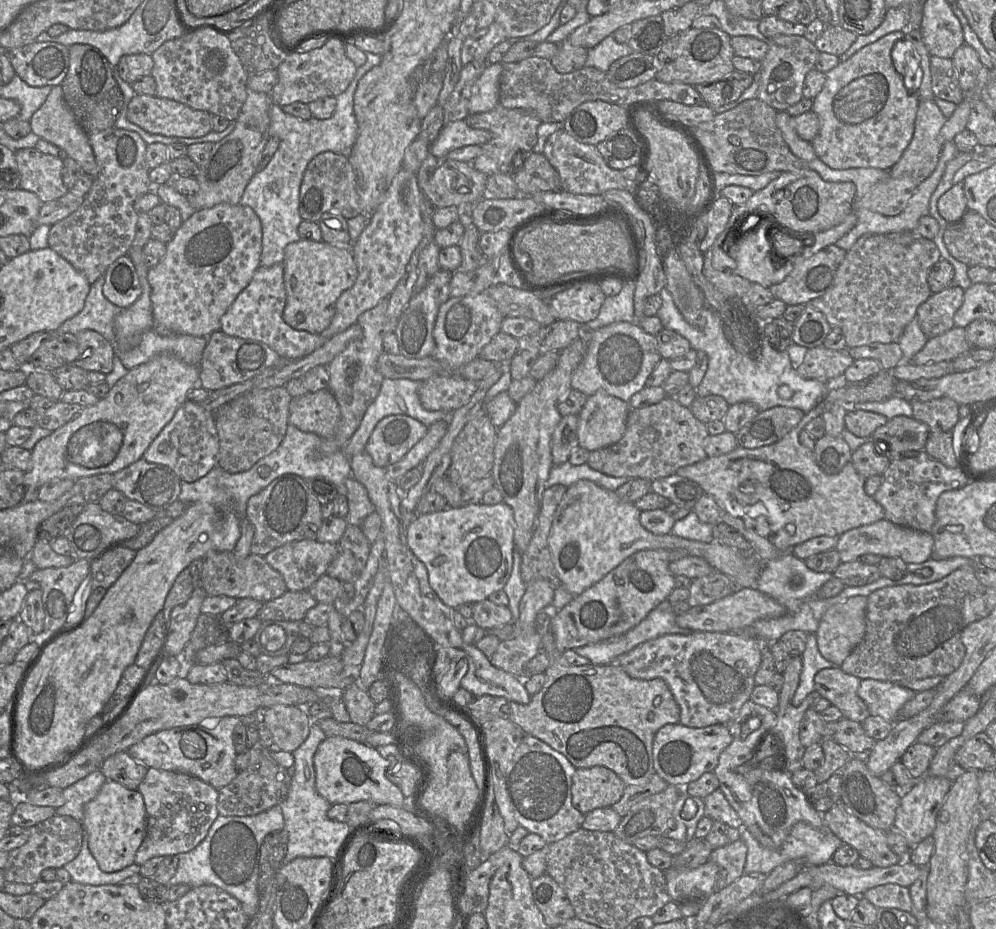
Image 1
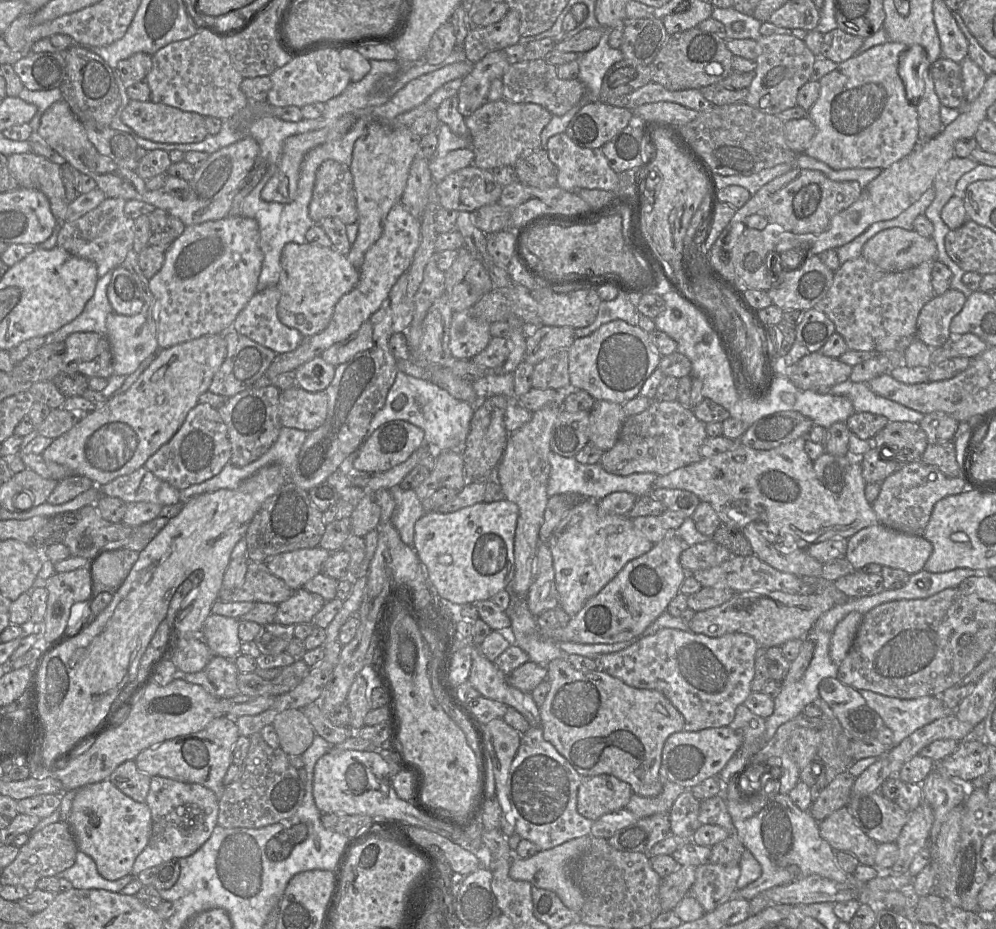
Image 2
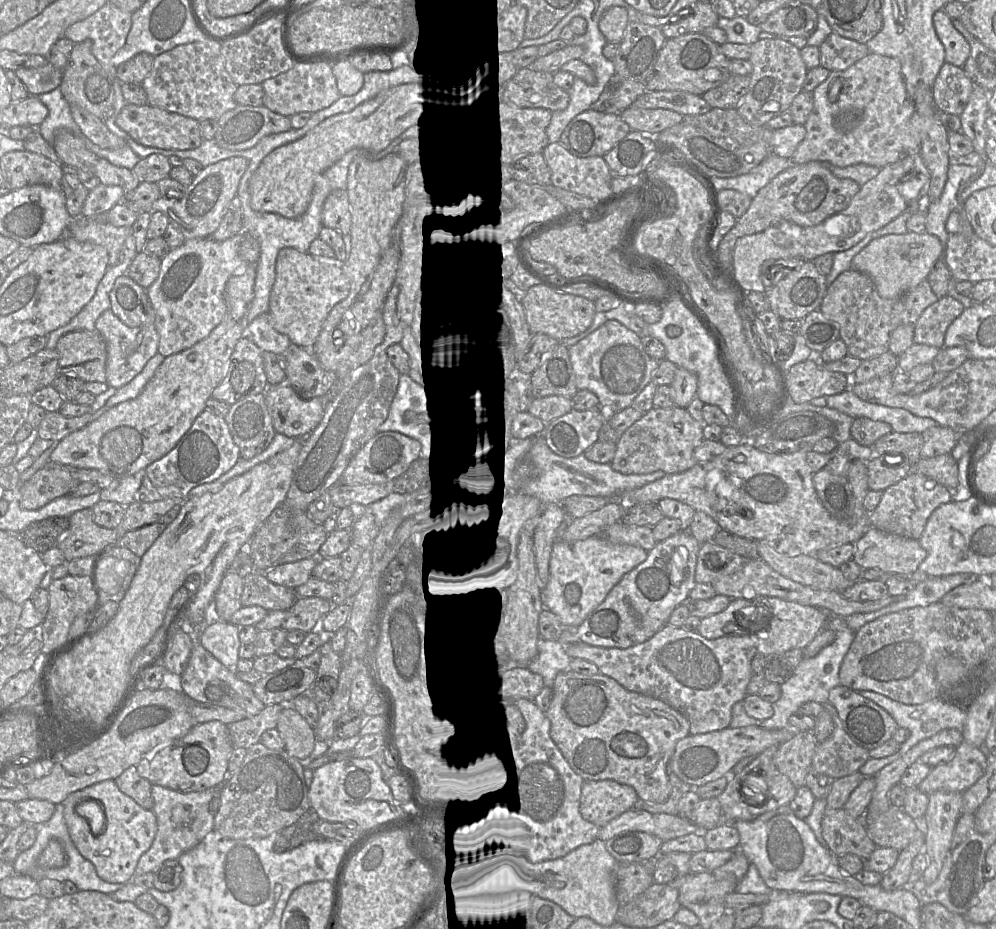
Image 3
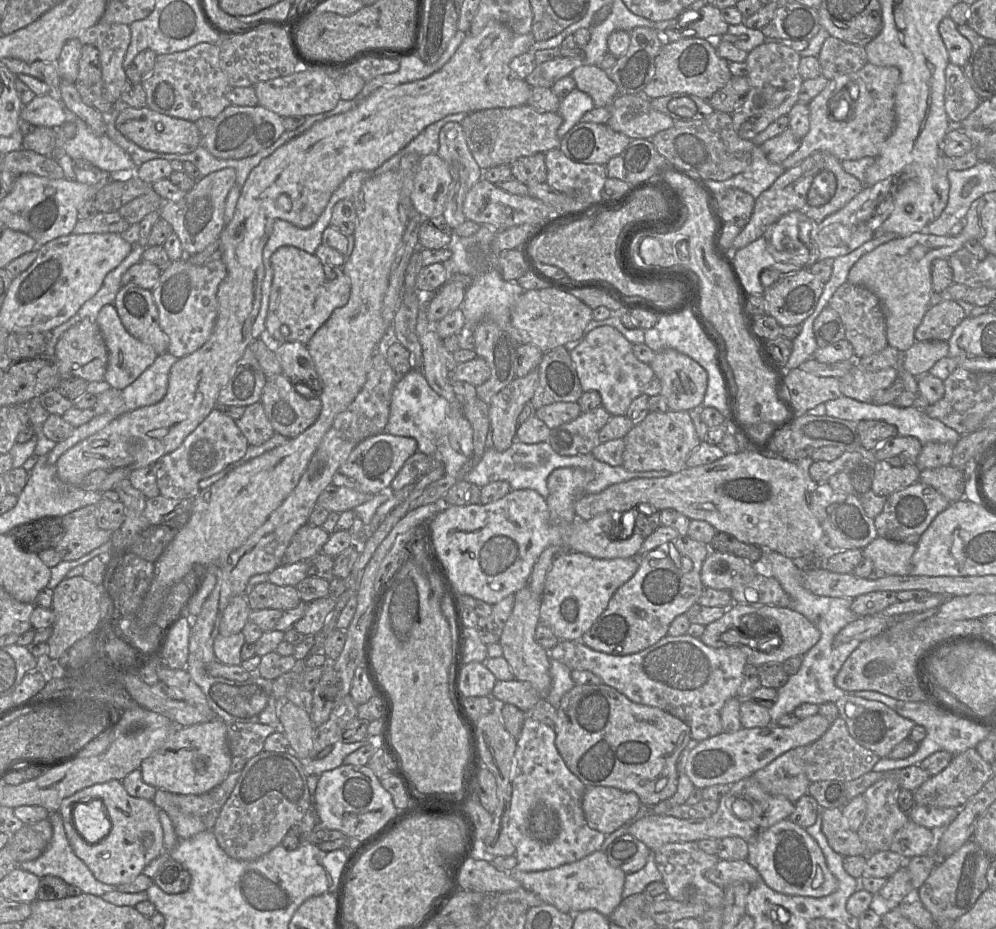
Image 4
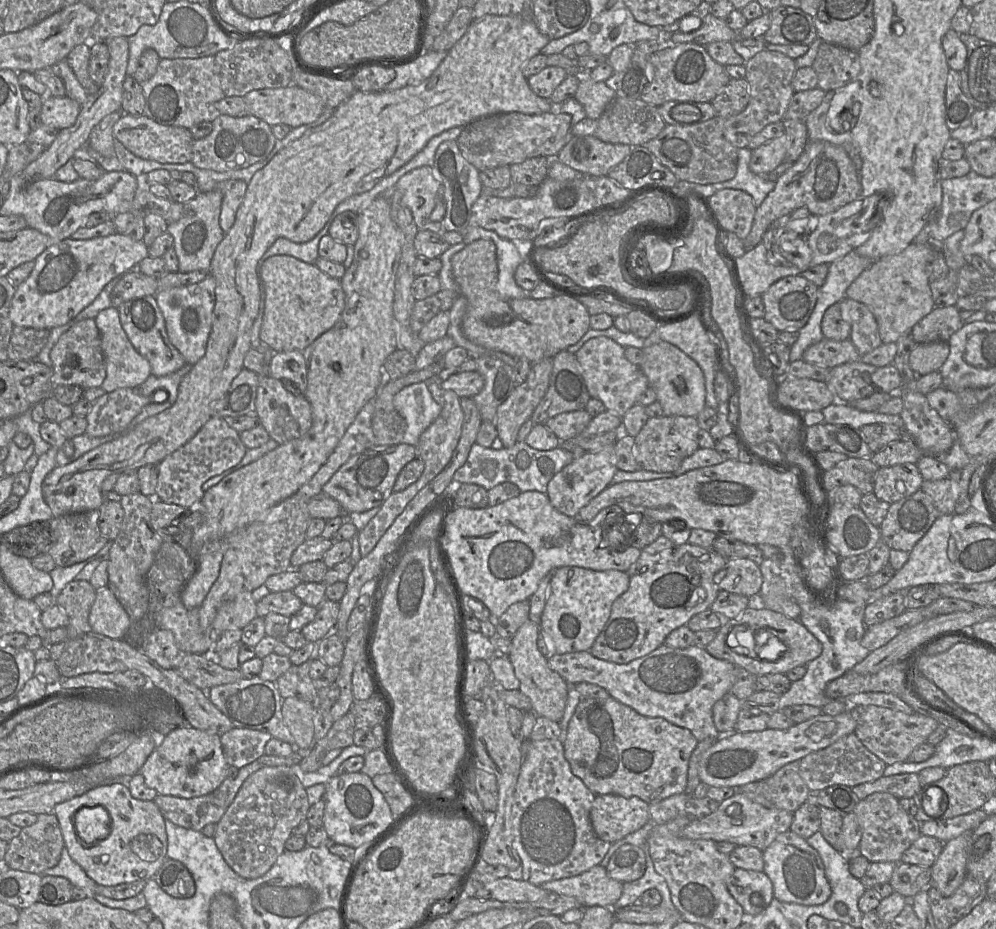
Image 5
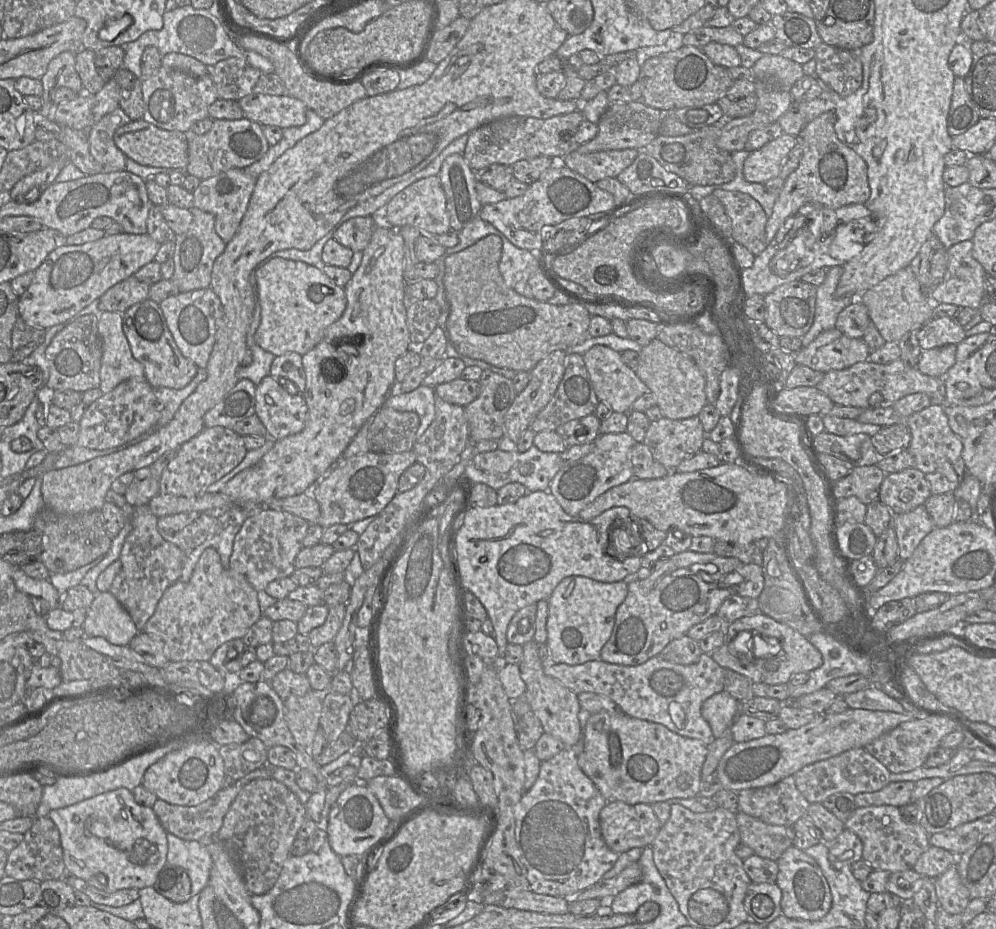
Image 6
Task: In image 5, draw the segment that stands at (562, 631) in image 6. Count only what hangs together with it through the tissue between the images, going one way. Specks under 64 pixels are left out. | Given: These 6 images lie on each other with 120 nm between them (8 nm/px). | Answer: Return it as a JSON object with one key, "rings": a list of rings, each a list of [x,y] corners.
{"rings":[[[564,566],[552,573],[540,620],[545,642],[553,643],[556,654],[589,651],[609,619],[613,602],[629,587],[630,576],[623,571],[594,571]]]}

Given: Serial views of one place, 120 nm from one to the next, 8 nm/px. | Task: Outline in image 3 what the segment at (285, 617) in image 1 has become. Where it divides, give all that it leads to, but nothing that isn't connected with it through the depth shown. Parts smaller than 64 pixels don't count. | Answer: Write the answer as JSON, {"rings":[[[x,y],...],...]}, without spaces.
{"rings":[[[297,597],[288,610],[288,617],[282,626],[287,631],[300,629],[307,633],[318,629],[322,618],[333,607],[328,599],[321,597]]]}

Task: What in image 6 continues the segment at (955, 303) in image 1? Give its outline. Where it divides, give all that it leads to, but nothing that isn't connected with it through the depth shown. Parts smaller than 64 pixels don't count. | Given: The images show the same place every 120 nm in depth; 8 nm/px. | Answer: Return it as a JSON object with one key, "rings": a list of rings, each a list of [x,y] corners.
{"rings":[[[931,318],[921,326],[917,339],[922,350],[948,344],[958,344],[966,337],[966,331],[954,318]]]}

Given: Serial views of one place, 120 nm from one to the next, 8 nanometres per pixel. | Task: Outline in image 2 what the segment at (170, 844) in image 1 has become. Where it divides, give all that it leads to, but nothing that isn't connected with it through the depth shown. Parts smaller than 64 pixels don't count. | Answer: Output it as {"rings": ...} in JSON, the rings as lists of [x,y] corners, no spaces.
{"rings":[[[152,776],[145,802],[151,812],[152,830],[146,847],[133,864],[134,877],[147,868],[192,855],[209,839],[217,825],[219,800],[212,790],[200,784]]]}

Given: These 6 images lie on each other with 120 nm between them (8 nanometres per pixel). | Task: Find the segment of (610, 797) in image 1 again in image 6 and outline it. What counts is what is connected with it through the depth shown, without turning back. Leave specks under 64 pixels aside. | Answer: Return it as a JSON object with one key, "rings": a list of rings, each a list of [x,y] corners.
{"rings":[[[607,802],[599,815],[602,837],[616,853],[651,846],[662,824],[650,804]]]}

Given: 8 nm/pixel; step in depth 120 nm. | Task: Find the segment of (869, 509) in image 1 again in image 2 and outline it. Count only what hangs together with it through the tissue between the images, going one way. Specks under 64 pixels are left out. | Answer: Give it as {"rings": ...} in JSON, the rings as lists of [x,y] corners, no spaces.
{"rings":[[[799,437],[770,450],[756,450],[736,441],[736,445],[726,452],[702,458],[699,462],[658,476],[653,488],[692,492],[700,501],[708,502],[721,523],[729,527],[741,530],[749,523],[757,523],[762,528],[765,538],[783,553],[790,553],[796,549],[806,550],[813,544],[829,539],[848,539],[861,529],[879,523],[872,504],[865,498],[867,483],[862,476],[860,458],[851,457],[843,489],[838,494],[832,494],[818,480],[813,462],[805,451],[805,442],[806,437]]]}

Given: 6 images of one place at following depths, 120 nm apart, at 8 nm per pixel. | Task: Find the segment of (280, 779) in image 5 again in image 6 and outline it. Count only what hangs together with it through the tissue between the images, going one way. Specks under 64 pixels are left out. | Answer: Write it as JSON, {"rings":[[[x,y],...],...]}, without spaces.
{"rings":[[[255,779],[245,785],[226,813],[217,839],[233,851],[234,863],[240,871],[248,891],[254,895],[267,893],[276,883],[297,833],[307,819],[306,807],[283,783],[273,779]]]}

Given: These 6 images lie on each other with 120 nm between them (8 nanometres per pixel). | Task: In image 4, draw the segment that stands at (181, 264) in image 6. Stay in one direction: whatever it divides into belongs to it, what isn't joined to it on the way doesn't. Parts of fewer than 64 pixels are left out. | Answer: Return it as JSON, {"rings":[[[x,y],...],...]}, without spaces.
{"rings":[[[224,168],[197,180],[193,189],[178,202],[163,201],[159,215],[165,219],[178,235],[184,257],[203,251],[209,244],[219,239],[225,226],[225,201],[230,189],[235,185],[236,171]]]}

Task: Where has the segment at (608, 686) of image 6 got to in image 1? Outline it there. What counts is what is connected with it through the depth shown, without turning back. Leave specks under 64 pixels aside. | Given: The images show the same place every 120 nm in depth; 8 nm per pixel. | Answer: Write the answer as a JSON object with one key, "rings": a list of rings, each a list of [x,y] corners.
{"rings":[[[693,632],[690,635],[666,634],[645,641],[618,656],[613,664],[622,668],[630,677],[642,680],[661,678],[670,688],[680,707],[680,722],[691,728],[725,724],[734,719],[750,696],[755,685],[755,674],[761,663],[759,640],[742,633]]]}

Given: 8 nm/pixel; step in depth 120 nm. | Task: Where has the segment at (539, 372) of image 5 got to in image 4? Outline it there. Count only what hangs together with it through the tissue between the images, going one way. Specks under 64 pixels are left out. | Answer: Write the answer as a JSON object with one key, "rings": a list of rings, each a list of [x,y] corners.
{"rings":[[[537,367],[524,377],[516,377],[490,401],[489,420],[496,451],[506,451],[516,440],[518,417],[525,404],[531,401],[538,382]]]}

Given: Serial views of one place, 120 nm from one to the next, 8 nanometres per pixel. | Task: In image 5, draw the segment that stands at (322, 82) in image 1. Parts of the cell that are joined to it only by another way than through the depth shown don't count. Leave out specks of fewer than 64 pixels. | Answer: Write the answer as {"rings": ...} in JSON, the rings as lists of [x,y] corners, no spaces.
{"rings":[[[294,84],[282,88],[252,90],[244,96],[244,100],[249,110],[249,115],[260,118],[270,126],[285,124],[295,128],[310,124],[316,121],[326,108],[319,96]]]}

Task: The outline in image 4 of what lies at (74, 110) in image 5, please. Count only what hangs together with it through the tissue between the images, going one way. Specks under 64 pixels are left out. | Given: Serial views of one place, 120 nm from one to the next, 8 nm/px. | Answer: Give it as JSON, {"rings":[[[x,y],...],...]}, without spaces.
{"rings":[[[49,94],[36,95],[23,106],[20,118],[35,126],[49,128],[60,127],[66,122],[64,105]]]}

